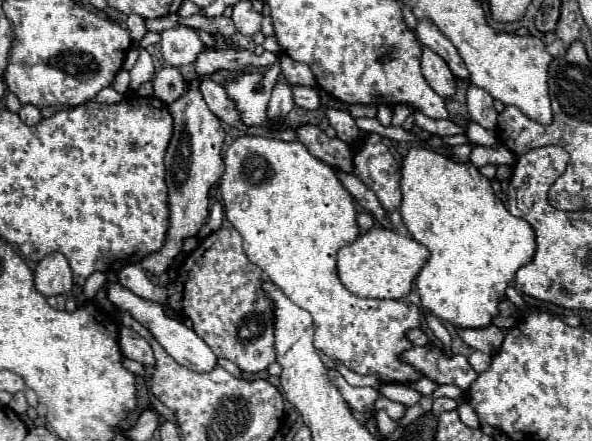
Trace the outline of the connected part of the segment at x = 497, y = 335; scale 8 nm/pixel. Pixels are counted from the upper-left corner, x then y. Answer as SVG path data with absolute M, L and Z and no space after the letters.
M489 325L485 329L461 329L461 339L471 345L473 349L479 349L487 355L495 355L501 349L505 329L499 329L495 325Z

